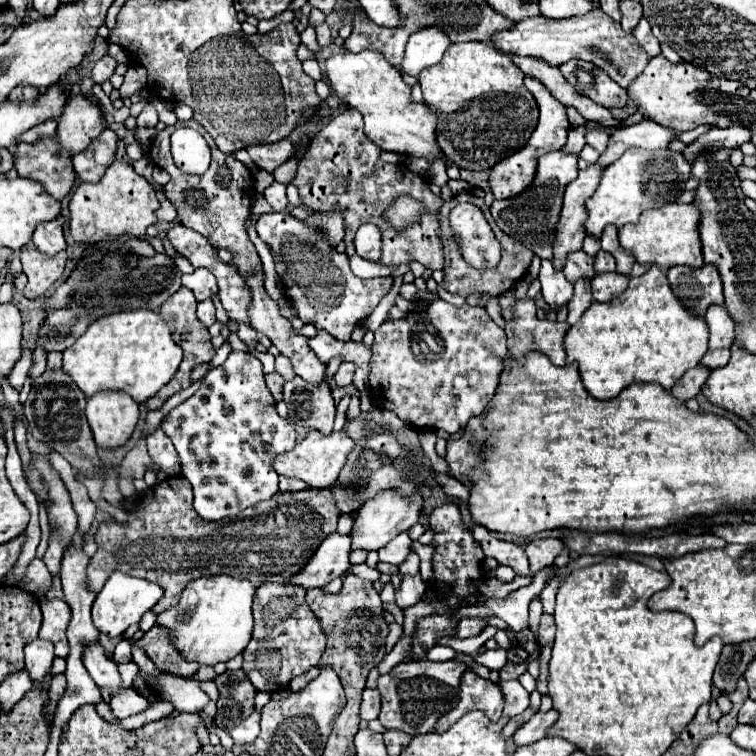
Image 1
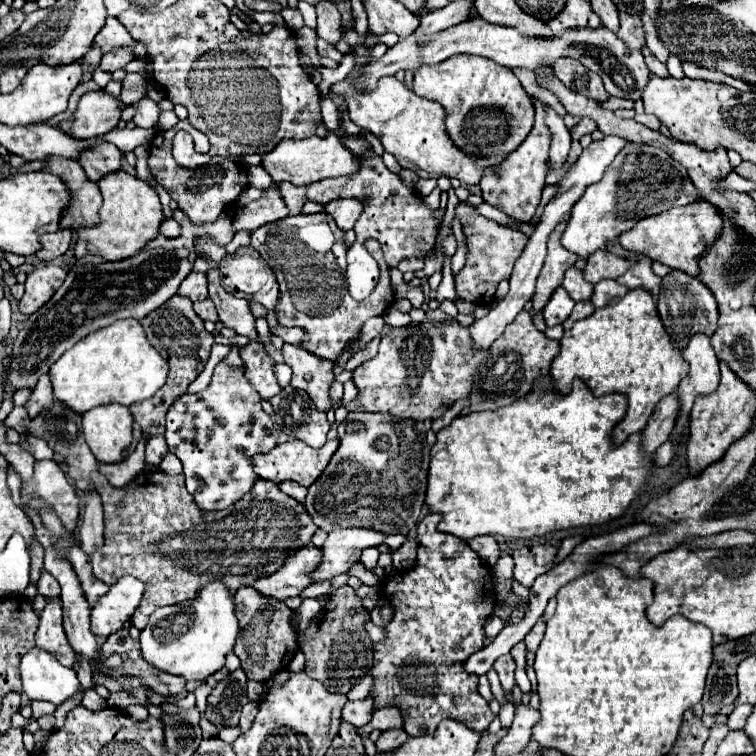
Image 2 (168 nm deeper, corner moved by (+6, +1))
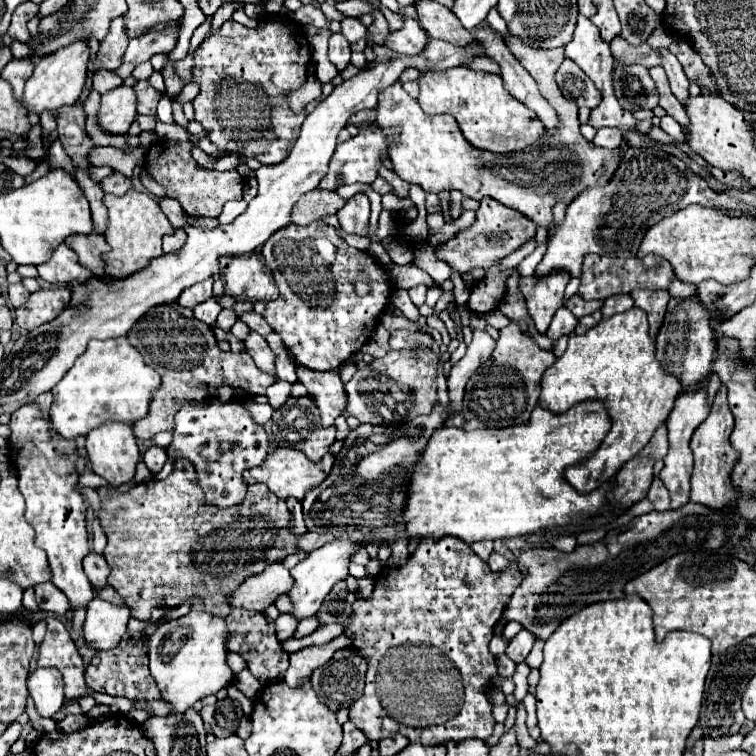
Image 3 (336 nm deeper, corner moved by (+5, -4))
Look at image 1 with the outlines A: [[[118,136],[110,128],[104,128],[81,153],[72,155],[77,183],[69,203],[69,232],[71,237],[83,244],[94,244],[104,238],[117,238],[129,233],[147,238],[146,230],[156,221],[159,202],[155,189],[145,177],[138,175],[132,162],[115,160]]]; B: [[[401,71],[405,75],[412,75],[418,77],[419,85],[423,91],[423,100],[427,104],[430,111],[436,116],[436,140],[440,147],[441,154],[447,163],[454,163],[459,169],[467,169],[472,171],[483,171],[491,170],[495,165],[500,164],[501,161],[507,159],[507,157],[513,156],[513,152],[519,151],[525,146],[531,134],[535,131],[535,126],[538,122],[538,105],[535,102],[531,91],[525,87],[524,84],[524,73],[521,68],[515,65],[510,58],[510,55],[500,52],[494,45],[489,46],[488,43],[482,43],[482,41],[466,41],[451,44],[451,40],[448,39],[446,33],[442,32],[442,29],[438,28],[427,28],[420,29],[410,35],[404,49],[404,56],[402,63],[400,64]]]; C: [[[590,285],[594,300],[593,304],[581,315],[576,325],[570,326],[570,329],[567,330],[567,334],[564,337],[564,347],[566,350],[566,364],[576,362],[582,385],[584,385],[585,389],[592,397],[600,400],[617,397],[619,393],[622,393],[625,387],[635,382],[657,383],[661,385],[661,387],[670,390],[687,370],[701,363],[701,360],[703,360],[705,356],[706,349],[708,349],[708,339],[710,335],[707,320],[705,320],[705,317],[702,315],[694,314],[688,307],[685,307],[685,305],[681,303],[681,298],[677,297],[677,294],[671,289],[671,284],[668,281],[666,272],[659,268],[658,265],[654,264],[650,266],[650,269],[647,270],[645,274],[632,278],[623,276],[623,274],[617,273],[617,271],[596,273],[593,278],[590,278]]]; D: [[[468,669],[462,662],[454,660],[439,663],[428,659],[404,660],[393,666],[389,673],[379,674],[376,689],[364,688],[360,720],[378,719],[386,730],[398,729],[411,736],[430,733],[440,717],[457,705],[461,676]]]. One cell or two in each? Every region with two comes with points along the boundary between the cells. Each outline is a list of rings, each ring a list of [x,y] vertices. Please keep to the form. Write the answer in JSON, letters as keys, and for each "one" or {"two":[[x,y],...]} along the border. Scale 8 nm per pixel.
{"A":{"two":[[114,159],[95,182],[77,181]]},"B":{"two":[[452,44],[444,51],[436,63],[426,66],[418,76]]},"C":{"two":[[629,278],[624,289],[613,298],[604,302],[594,301]]},"D":{"two":[[376,689],[375,691],[380,698],[378,718]]}}

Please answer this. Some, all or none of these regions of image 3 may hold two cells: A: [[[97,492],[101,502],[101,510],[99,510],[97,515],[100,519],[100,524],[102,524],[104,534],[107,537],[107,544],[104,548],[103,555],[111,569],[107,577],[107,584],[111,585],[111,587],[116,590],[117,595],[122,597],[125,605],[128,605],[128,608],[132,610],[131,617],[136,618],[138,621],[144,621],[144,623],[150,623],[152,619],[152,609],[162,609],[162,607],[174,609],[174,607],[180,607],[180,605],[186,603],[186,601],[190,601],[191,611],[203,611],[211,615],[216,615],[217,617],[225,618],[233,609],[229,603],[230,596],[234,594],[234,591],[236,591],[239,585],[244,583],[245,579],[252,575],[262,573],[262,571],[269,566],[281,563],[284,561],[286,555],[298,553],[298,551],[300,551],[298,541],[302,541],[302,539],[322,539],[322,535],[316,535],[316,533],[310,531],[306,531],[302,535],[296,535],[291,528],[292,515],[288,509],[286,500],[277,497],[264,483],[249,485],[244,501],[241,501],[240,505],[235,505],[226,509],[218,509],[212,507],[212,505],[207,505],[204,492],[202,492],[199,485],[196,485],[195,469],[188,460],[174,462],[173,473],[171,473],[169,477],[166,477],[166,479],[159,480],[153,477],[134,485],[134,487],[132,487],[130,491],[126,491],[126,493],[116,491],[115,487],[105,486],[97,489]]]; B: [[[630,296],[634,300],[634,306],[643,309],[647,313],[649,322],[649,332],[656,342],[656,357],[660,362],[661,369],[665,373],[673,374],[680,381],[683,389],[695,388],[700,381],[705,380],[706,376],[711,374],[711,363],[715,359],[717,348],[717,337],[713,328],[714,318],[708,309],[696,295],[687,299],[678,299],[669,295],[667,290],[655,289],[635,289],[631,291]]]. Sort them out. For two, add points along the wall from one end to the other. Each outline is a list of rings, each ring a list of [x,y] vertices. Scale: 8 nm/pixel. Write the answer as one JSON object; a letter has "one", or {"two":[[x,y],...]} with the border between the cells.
{"A":"one","B":{"two":[[670,295],[663,317],[655,339]]}}

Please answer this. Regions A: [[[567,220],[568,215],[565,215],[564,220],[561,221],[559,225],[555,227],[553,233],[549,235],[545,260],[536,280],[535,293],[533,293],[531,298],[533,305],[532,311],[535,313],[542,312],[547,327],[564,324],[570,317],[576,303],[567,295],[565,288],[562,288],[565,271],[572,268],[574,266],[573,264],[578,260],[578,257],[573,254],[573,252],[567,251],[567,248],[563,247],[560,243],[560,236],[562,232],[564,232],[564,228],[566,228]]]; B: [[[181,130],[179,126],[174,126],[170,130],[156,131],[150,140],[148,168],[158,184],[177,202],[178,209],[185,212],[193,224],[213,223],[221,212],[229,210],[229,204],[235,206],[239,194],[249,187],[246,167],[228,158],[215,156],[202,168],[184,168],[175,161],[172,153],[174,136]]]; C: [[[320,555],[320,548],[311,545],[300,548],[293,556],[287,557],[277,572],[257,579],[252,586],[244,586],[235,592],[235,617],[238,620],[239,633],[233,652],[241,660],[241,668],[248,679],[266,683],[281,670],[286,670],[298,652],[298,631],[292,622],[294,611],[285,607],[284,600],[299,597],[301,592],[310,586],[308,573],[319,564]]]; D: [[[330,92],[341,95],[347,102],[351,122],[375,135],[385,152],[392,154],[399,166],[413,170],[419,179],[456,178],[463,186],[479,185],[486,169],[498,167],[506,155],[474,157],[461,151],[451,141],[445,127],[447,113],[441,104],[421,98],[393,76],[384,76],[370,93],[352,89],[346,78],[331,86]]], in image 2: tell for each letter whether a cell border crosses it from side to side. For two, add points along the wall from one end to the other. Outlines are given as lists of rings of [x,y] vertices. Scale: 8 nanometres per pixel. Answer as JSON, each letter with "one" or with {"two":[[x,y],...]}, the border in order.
{"A":{"two":[[561,287],[550,296],[542,311]]},"B":"one","C":{"two":[[251,586],[267,598],[283,601]]},"D":"one"}

